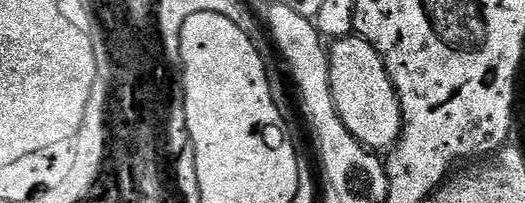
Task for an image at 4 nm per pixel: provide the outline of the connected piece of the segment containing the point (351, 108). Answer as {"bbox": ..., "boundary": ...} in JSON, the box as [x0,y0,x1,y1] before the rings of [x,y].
{"bbox":[328,33,402,153],"boundary":[[[354,33],[347,35],[344,39],[333,40],[329,44],[328,52],[332,101],[335,103],[336,113],[339,114],[340,120],[348,129],[348,133],[352,133],[352,137],[356,137],[356,141],[360,141],[375,153],[385,152],[395,146],[402,132],[402,106],[380,53],[376,53],[376,49],[372,49],[372,45],[368,45],[368,41],[364,41]]]}

